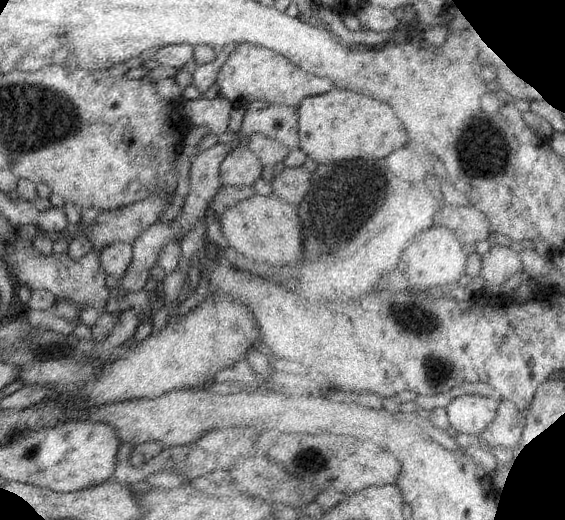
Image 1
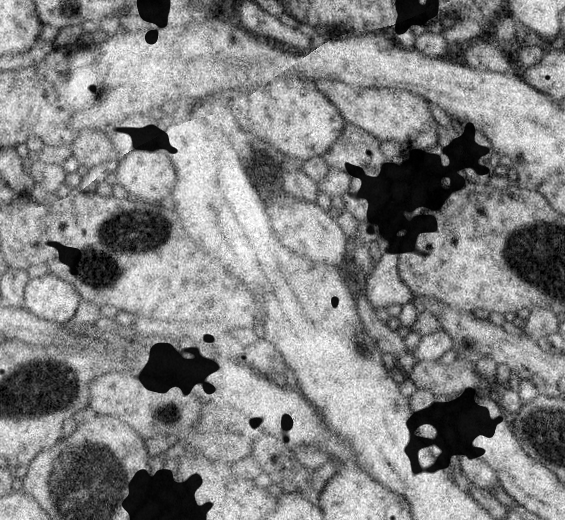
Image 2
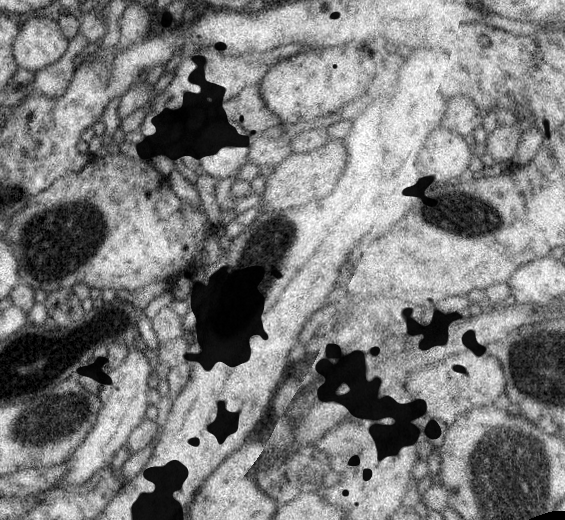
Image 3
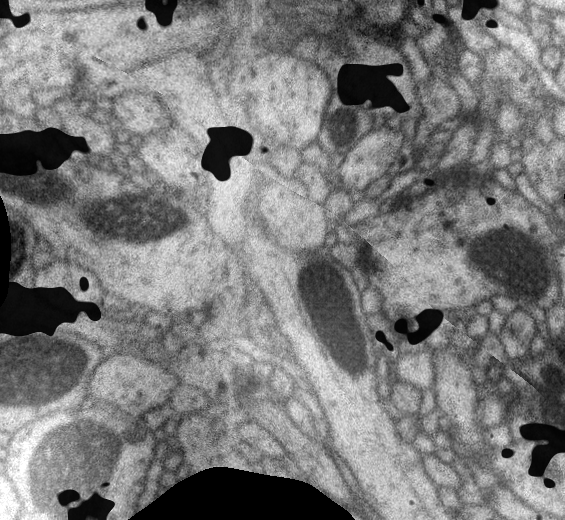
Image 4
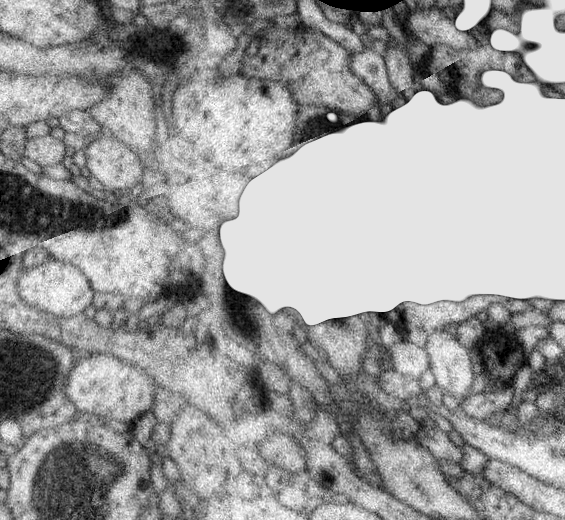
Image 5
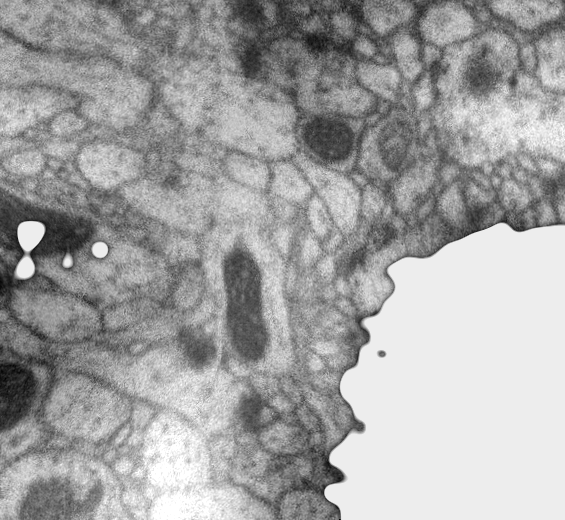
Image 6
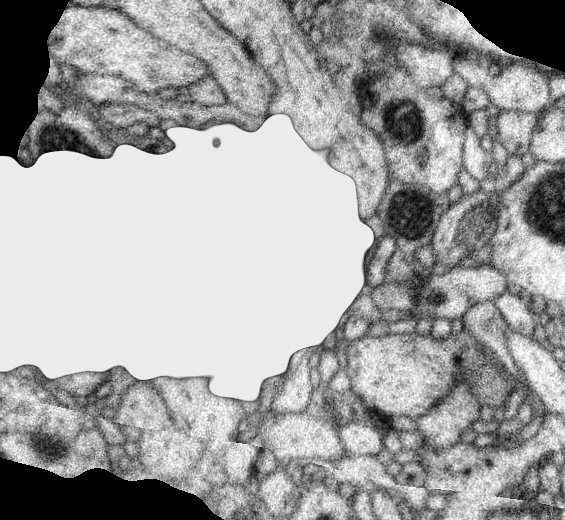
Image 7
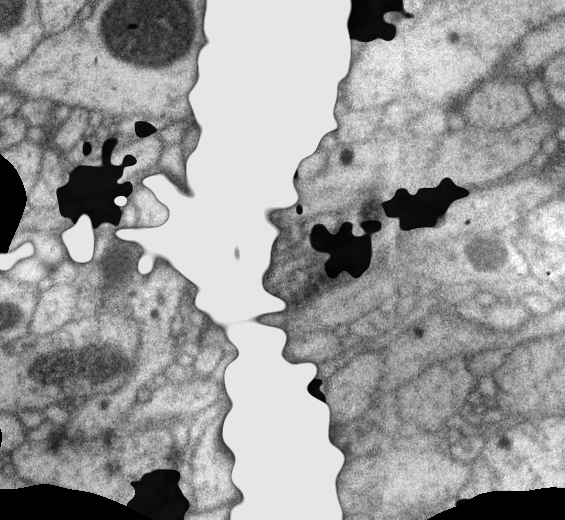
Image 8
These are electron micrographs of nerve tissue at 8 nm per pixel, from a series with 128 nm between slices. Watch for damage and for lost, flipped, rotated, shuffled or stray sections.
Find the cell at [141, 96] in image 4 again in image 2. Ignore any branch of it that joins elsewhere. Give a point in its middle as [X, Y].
[93, 149]

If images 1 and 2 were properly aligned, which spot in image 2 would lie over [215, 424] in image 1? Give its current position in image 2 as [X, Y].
[274, 420]

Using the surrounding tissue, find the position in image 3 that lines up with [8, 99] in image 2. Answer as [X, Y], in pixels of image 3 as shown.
[523, 60]

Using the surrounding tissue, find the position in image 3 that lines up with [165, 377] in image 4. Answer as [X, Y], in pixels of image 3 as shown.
[433, 375]

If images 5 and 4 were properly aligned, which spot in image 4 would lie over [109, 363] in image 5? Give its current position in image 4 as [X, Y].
[119, 361]

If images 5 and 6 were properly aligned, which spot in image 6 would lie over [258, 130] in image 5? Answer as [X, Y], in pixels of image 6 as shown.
[276, 128]

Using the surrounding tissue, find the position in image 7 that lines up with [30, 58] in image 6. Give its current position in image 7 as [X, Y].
[209, 30]

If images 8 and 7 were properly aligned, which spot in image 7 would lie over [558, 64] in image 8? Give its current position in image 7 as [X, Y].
[204, 76]

